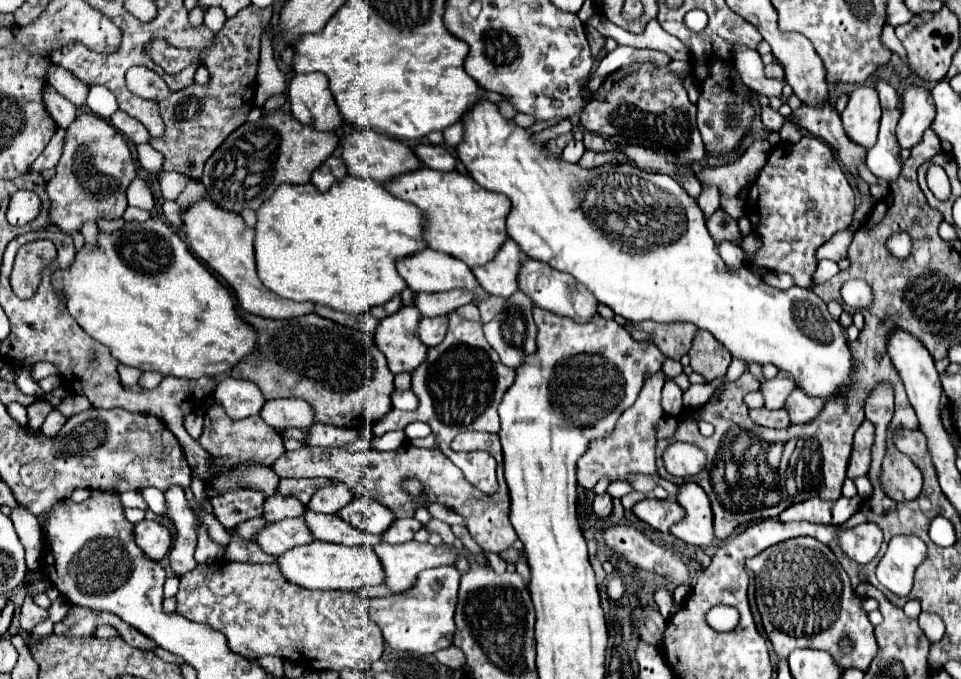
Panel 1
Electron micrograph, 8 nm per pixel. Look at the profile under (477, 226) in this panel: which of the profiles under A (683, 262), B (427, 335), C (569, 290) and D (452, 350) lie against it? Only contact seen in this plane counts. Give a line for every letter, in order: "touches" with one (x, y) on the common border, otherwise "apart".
A: touches (499, 193)
B: apart
C: apart
D: apart

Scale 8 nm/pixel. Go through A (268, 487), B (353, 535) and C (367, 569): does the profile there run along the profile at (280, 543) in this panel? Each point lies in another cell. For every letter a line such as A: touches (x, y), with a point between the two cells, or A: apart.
A: apart
B: touches (308, 527)
C: touches (294, 547)

